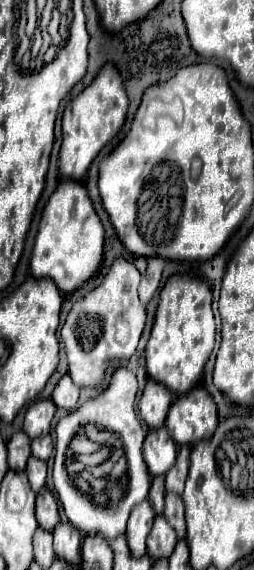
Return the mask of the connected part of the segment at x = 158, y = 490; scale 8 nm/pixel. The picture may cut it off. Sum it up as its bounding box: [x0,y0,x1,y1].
[147,477,165,515]

